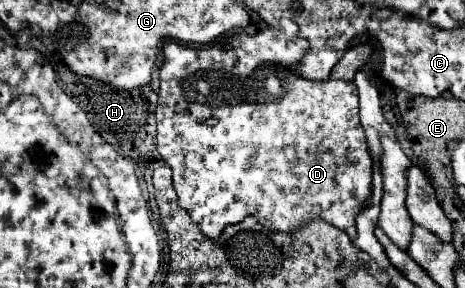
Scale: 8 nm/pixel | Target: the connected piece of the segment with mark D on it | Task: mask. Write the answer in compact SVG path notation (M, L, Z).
M281 20L279 28L267 28L267 30L261 30L257 34L253 34L253 36L239 34L237 38L239 40L237 40L235 48L221 48L217 44L195 48L195 46L185 46L185 44L179 44L179 42L167 42L163 46L163 66L159 70L161 88L159 88L159 102L157 102L157 110L155 110L157 150L159 150L161 158L165 160L165 164L173 170L173 188L177 192L179 206L183 210L187 210L191 220L211 240L217 240L227 226L243 222L247 216L257 218L257 222L261 226L267 226L273 232L297 232L309 220L321 218L321 220L333 224L335 228L347 232L351 240L357 238L355 218L371 202L371 194L373 194L371 192L371 174L373 174L371 166L373 166L373 160L371 160L369 148L365 146L365 132L361 130L361 124L359 124L359 102L357 102L357 88L355 88L355 82L353 81L355 74L363 68L363 64L369 62L371 46L369 44L359 44L359 46L348 48L341 60L334 66L334 69L337 70L332 72L329 80L317 82L317 80L301 78L295 72L301 58L303 58L303 54L305 54L305 50L309 48L307 40L297 36L295 22Z

